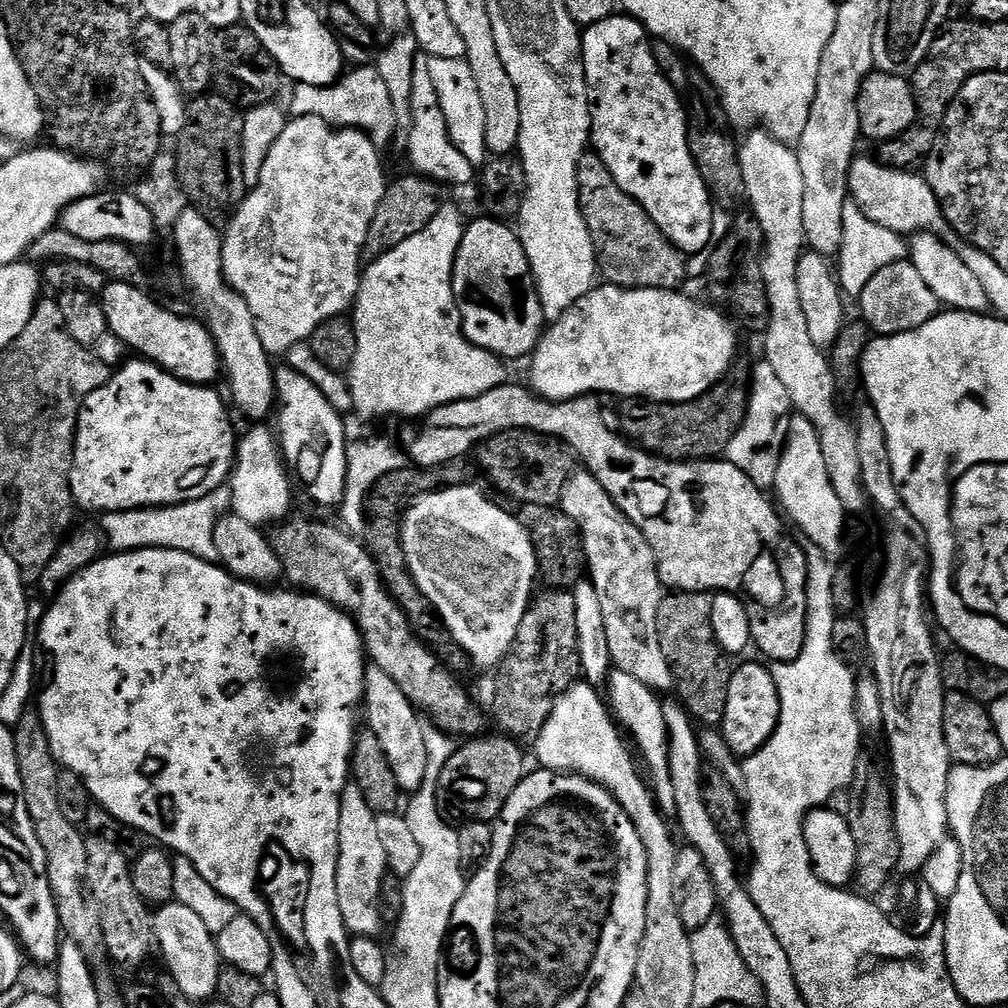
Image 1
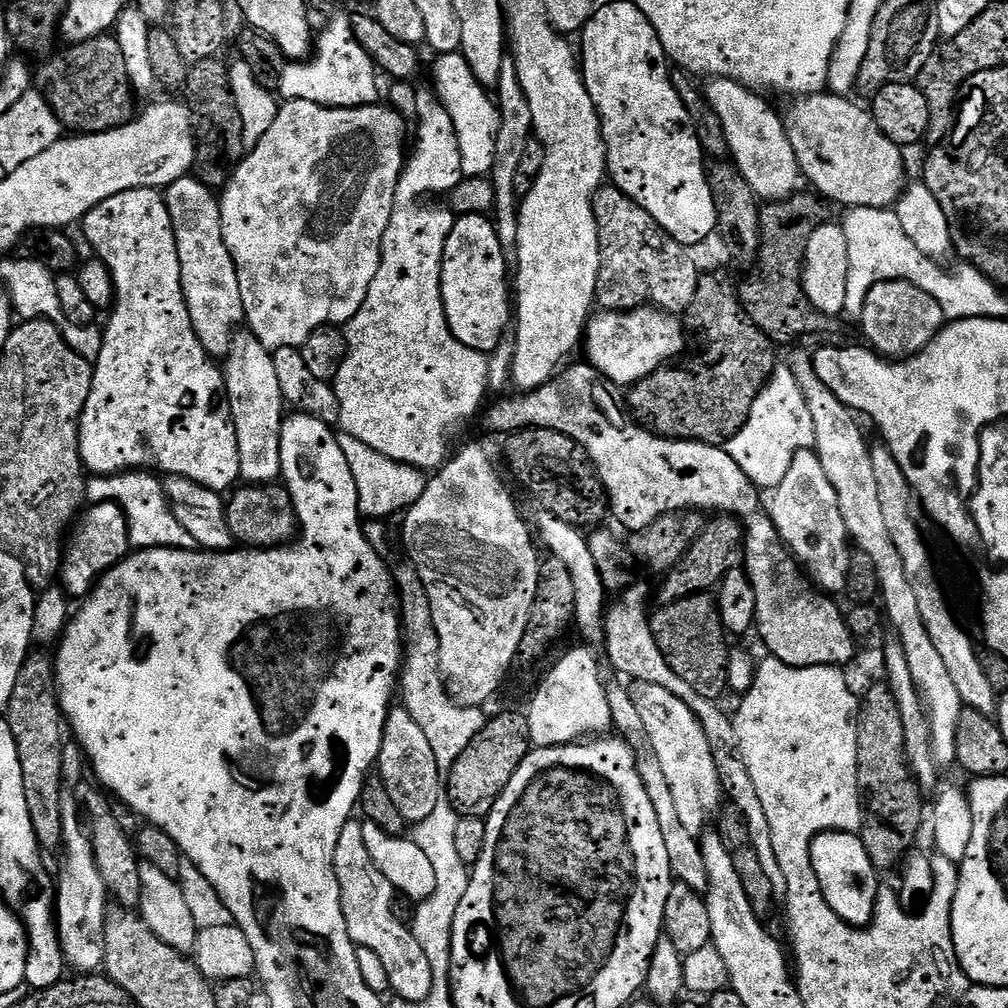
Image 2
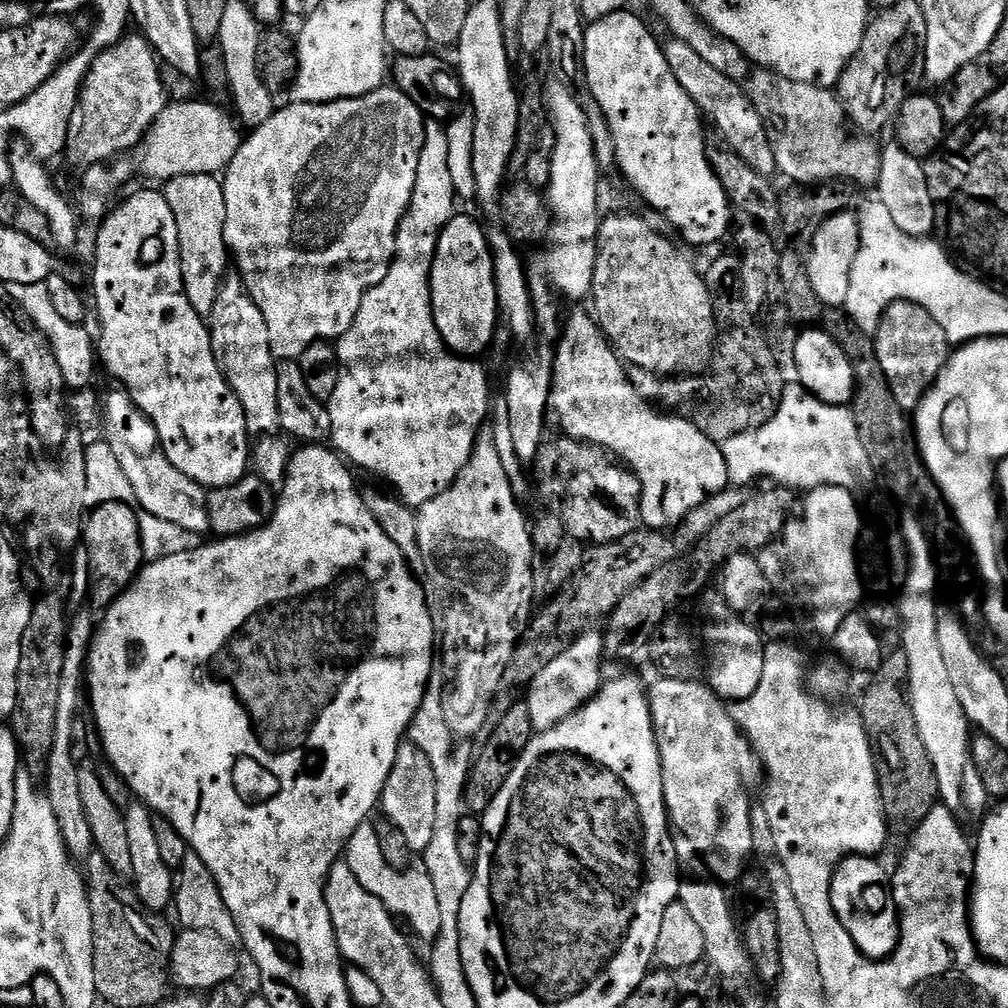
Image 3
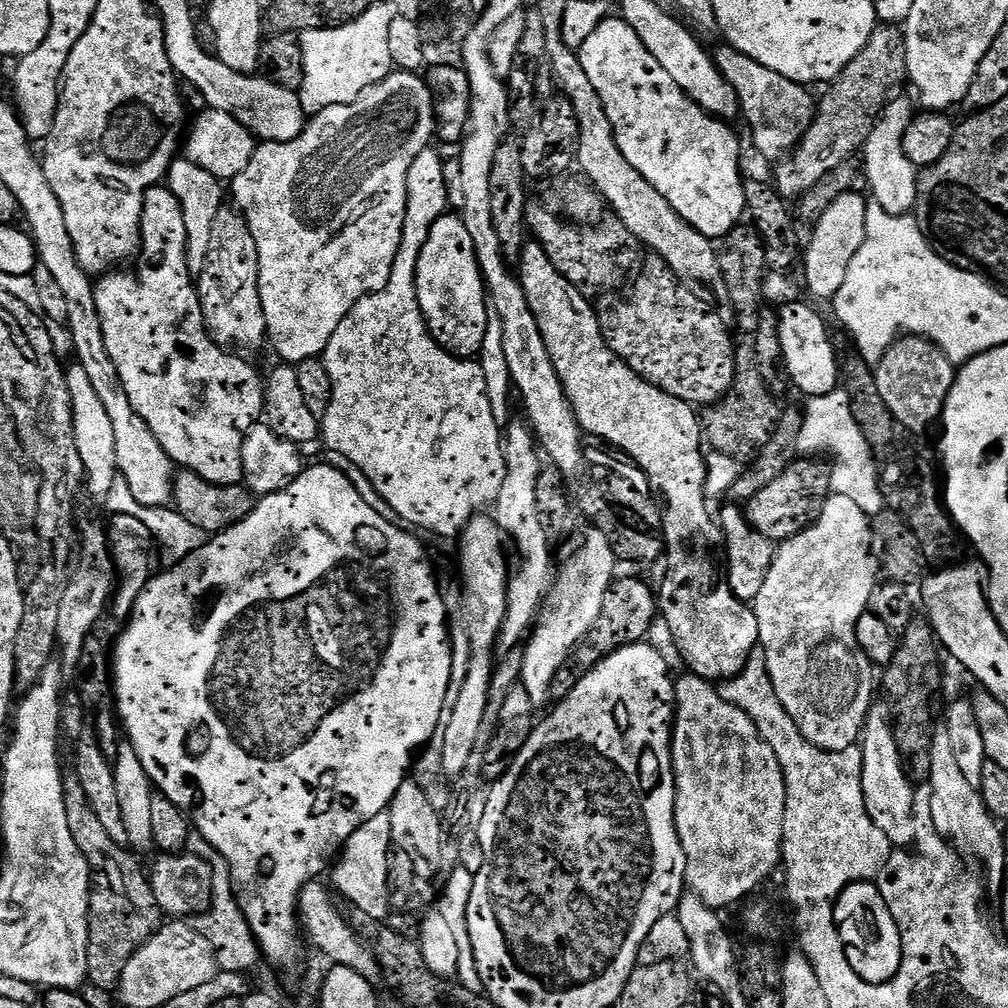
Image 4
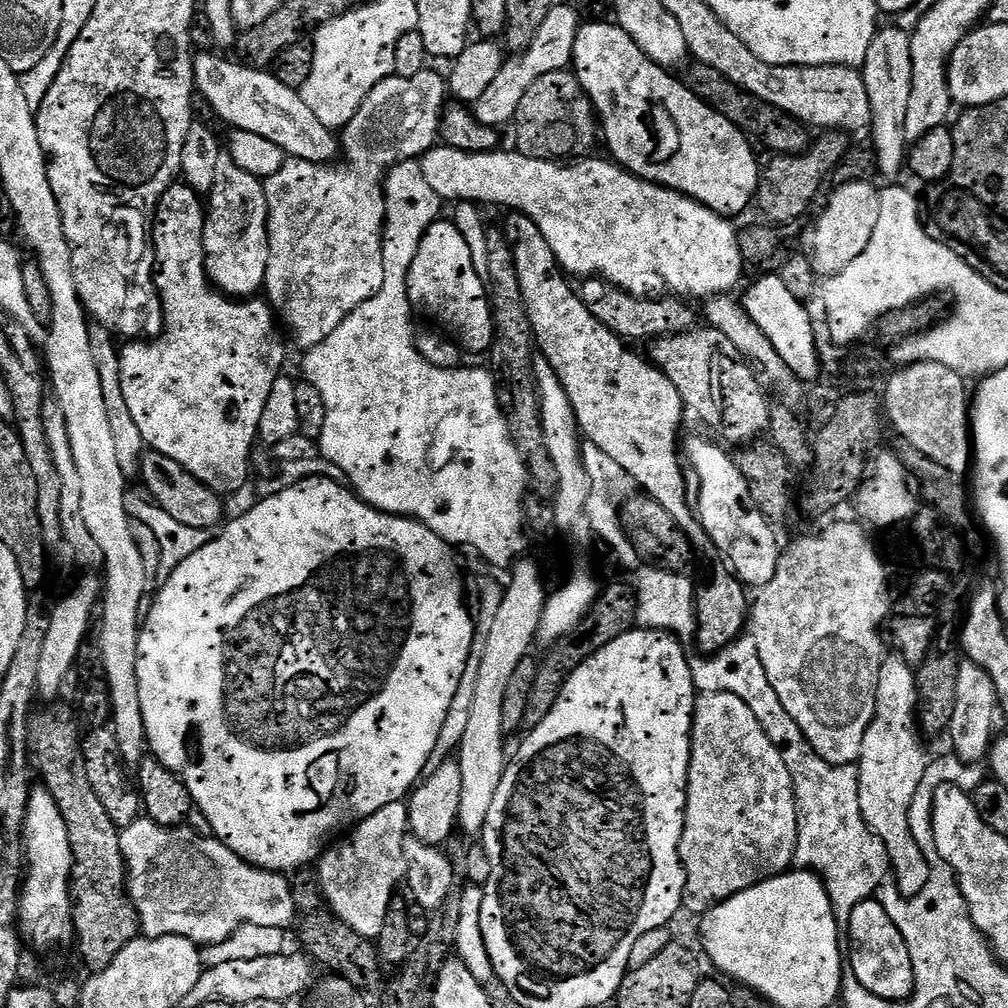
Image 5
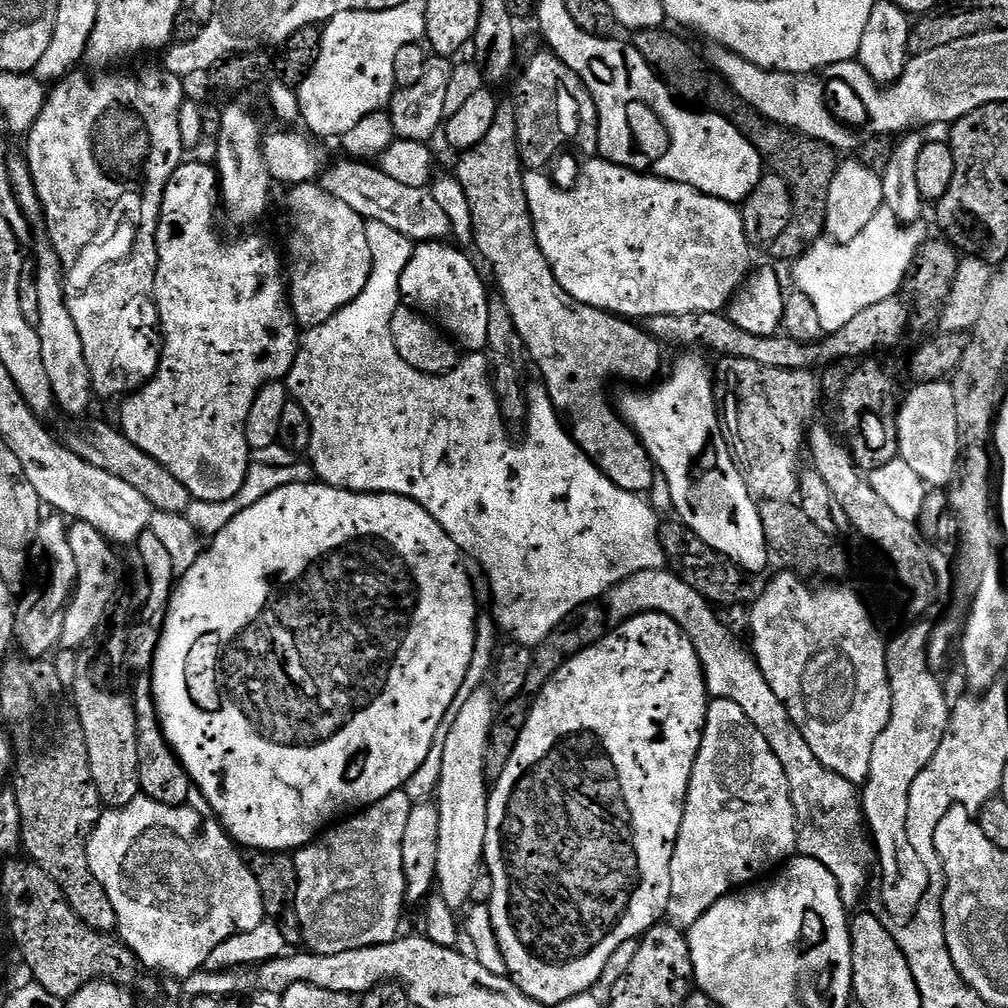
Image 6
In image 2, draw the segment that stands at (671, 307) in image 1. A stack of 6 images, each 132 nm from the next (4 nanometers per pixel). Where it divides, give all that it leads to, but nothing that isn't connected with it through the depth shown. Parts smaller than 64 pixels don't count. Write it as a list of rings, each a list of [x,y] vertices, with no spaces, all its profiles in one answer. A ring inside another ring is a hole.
[[[651,306],[634,308],[631,312],[597,311],[586,325],[587,363],[597,368],[605,381],[616,386],[631,386],[645,380],[683,350],[684,328],[676,320],[679,319],[673,313]]]

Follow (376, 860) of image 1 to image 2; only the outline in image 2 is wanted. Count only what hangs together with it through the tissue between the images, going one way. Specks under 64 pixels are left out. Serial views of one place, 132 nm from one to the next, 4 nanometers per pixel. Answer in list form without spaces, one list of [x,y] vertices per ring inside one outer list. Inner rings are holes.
[[[353,818],[342,826],[342,834],[338,834],[338,850],[334,850],[334,866],[340,887],[342,914],[346,918],[346,930],[357,948],[374,950],[378,954],[382,967],[390,978],[390,989],[402,1000],[422,1002],[432,993],[434,974],[430,970],[430,961],[418,946],[418,938],[414,938],[411,927],[400,924],[394,918],[392,897],[394,889],[390,878],[382,874],[366,848],[364,824]]]

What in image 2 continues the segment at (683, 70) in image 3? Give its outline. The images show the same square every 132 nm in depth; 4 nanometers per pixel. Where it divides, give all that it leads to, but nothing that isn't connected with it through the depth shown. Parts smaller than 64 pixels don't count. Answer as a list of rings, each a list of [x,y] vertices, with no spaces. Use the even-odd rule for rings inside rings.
[[[712,78],[707,81],[706,99],[714,114],[721,119],[727,151],[736,169],[750,182],[761,201],[787,200],[797,191],[802,173],[796,162],[785,121],[763,100],[759,91],[745,88],[736,80]]]

